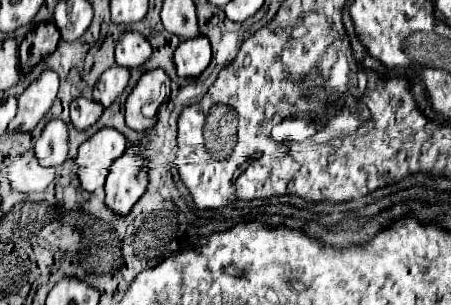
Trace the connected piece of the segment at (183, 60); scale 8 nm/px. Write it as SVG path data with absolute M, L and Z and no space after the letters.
M206 36L182 40L174 50L174 66L180 78L196 78L210 64L212 50Z

